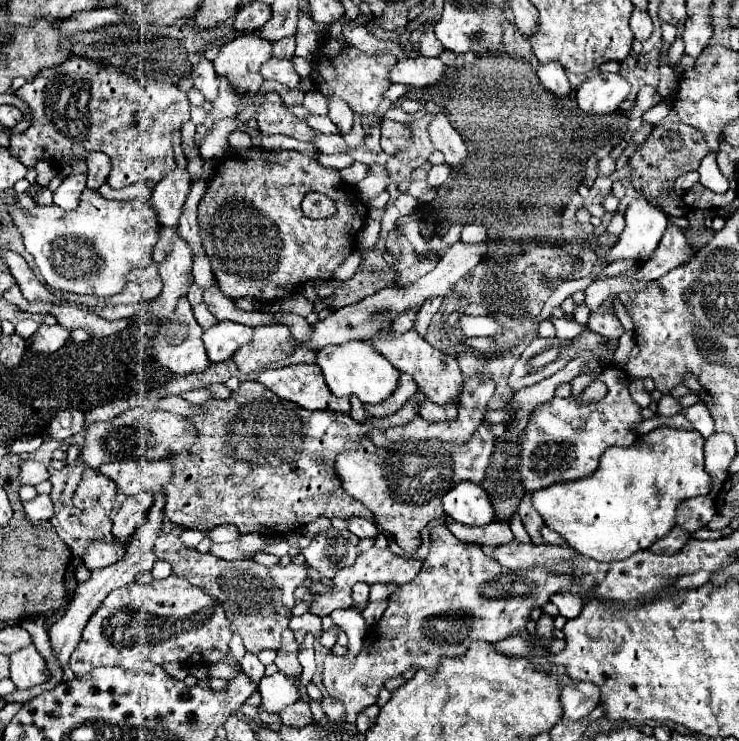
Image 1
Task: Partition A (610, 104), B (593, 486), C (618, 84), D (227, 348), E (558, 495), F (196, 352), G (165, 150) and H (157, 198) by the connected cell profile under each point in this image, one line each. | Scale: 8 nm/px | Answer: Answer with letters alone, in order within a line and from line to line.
A C
B E
D
F
G
H

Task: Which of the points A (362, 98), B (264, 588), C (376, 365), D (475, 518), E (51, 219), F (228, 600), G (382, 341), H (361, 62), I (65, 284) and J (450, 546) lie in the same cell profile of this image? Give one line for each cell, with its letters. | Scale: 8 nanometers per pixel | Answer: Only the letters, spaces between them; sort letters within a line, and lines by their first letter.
A H
B F
C
D
E I
G
J

